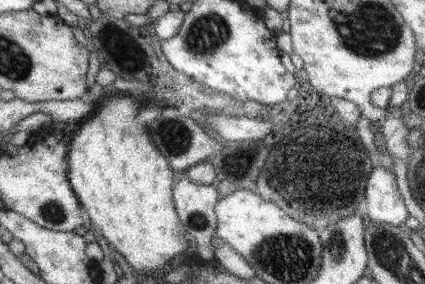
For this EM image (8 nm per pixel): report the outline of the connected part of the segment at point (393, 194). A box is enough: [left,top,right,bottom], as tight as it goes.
[364,168,408,224]

